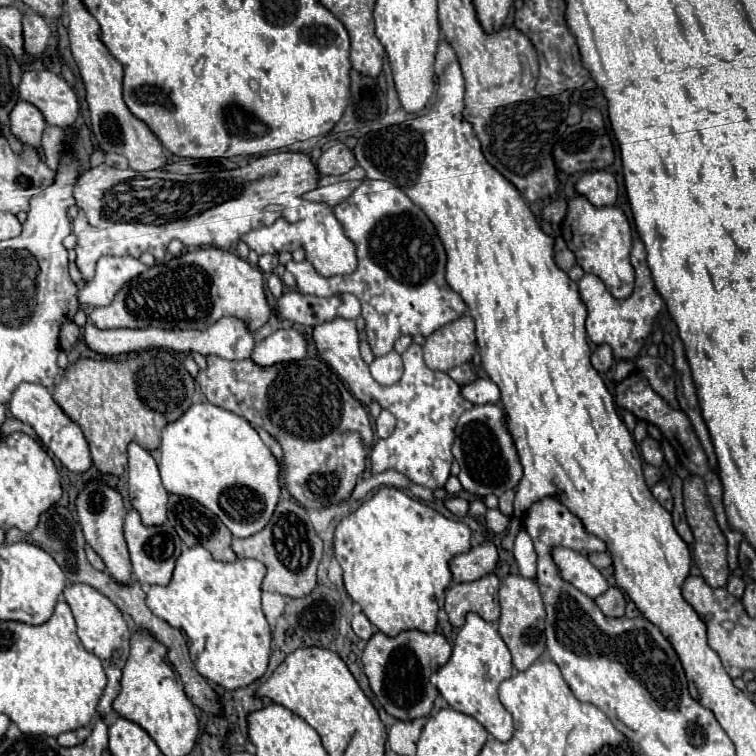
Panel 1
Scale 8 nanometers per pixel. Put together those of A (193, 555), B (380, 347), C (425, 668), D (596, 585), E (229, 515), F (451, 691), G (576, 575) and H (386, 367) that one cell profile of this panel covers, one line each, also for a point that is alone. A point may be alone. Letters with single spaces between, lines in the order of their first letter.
A
B
C
D G
E
F
H

